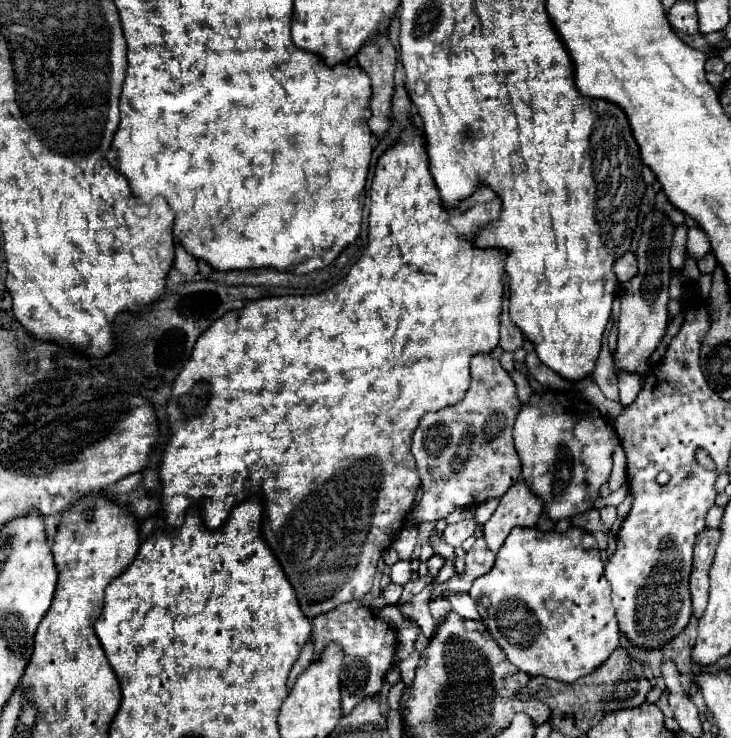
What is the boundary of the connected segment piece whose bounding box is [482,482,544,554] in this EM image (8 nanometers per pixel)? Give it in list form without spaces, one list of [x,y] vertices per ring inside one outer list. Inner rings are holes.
[[[524,482],[510,486],[510,490],[500,498],[500,506],[492,518],[484,524],[482,532],[488,548],[496,554],[512,528],[536,526],[542,510],[544,508],[540,508],[540,502],[536,502],[536,496],[528,492],[528,486],[524,486]]]

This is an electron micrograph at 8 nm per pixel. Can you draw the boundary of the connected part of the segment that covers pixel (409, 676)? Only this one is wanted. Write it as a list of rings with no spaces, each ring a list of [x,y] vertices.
[[[412,652],[406,660],[400,662],[400,674],[402,674],[402,682],[406,688],[412,686],[412,680],[414,680],[414,672],[416,672],[416,666],[418,666],[418,660],[420,660],[420,654],[418,652]]]

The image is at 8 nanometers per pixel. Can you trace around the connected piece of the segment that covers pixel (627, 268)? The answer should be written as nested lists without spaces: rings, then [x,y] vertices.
[[[632,252],[624,254],[624,258],[620,258],[614,266],[616,270],[616,276],[620,282],[628,282],[630,278],[634,278],[638,274],[638,262],[636,262],[636,256]]]

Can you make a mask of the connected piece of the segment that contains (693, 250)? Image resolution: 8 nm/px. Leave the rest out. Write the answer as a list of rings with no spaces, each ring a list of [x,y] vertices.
[[[698,226],[692,228],[692,238],[686,240],[686,254],[688,254],[690,258],[694,258],[694,260],[700,260],[700,258],[704,258],[708,252],[710,252],[710,242],[708,242],[704,230],[700,230]]]

